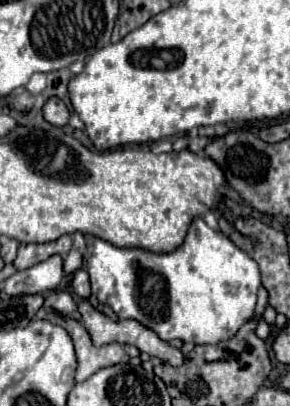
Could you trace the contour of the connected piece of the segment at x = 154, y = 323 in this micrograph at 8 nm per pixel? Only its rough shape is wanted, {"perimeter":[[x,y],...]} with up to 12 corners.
{"perimeter":[[195,218],[155,254],[87,240],[97,300],[161,340],[213,344],[261,272]]}

